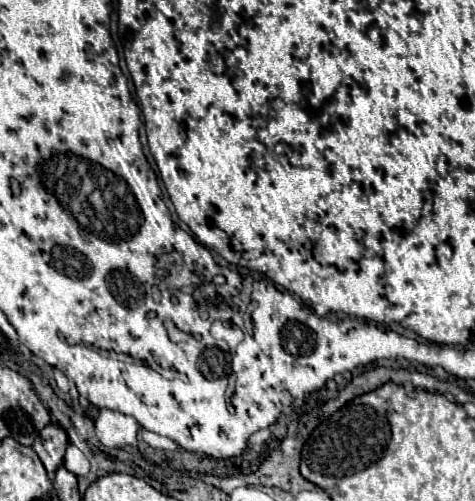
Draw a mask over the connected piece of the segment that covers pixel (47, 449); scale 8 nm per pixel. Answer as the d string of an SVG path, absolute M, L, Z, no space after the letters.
M49 423L45 429L41 429L33 443L33 449L39 455L39 459L43 461L47 475L51 479L55 475L55 469L63 463L67 445L69 445L67 433L59 425L53 425L53 423Z

